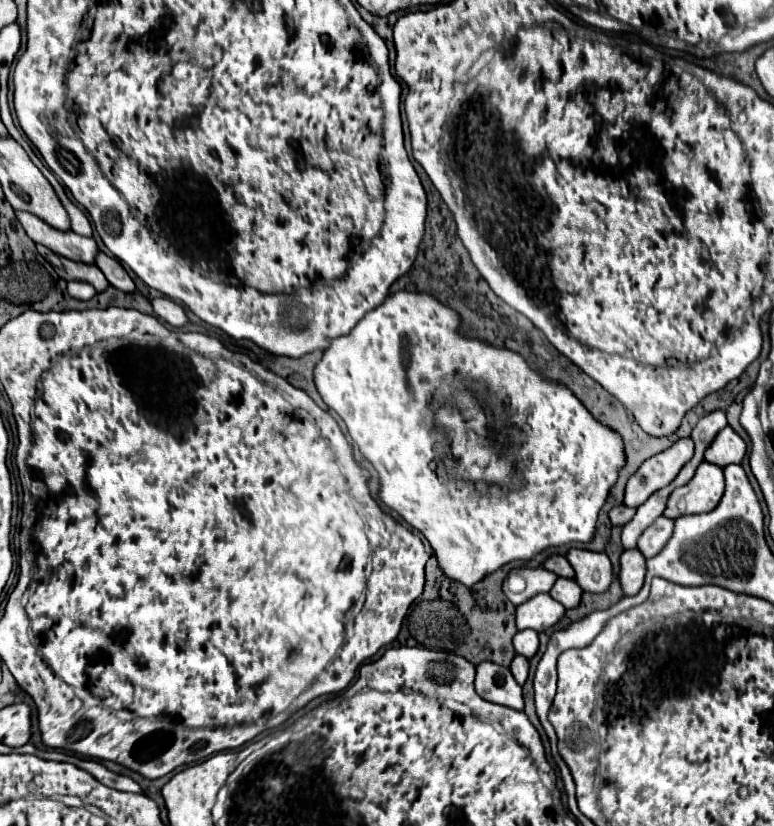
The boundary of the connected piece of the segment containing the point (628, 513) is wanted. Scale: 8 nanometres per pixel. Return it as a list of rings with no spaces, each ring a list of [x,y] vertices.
[[[620,505],[620,507],[614,507],[610,511],[610,521],[612,521],[612,525],[626,525],[634,517],[634,513],[636,513],[634,507]]]

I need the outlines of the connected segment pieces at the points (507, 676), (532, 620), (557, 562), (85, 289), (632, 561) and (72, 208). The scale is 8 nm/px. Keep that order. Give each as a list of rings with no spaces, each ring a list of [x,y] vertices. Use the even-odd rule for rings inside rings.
[[[490,661],[480,663],[476,667],[476,691],[490,703],[506,705],[516,711],[524,709],[522,687],[516,683],[510,669],[502,665]]]
[[[542,593],[516,607],[516,625],[518,629],[534,629],[540,633],[554,627],[564,617],[564,613],[564,605]]]
[[[552,555],[552,557],[544,563],[544,567],[546,567],[548,571],[556,573],[558,577],[568,577],[568,579],[574,579],[574,569],[572,569],[572,565],[568,563],[568,559],[566,559],[566,557]]]
[[[70,281],[70,283],[68,283],[68,293],[70,293],[70,297],[74,297],[74,299],[78,299],[78,301],[88,301],[96,291],[94,291],[88,283]]]
[[[628,549],[620,557],[620,585],[626,595],[636,595],[646,577],[646,557],[640,549]]]
[[[36,155],[36,165],[38,165],[38,169],[44,173],[44,177],[52,183],[52,187],[56,189],[56,193],[58,193],[58,197],[60,197],[60,201],[62,201],[62,205],[66,207],[66,211],[68,211],[68,215],[70,215],[70,219],[72,219],[72,229],[78,233],[78,235],[84,235],[84,237],[92,237],[92,227],[90,227],[90,221],[88,221],[88,217],[84,215],[84,211],[80,209],[80,207],[76,207],[70,199],[68,199],[68,195],[66,195],[66,191],[64,191],[64,187],[60,185],[60,181],[56,179],[56,175],[48,169],[48,165],[44,163],[44,159],[40,157],[40,155]]]

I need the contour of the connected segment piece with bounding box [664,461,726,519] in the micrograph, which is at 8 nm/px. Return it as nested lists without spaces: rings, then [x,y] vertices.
[[[704,461],[684,487],[672,491],[664,515],[678,519],[688,513],[712,511],[724,495],[724,469]]]

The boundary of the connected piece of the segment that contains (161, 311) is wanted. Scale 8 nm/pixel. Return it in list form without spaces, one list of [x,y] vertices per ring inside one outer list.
[[[152,299],[152,307],[154,307],[154,313],[162,321],[170,323],[172,327],[184,327],[184,325],[190,323],[186,311],[178,303],[174,303],[170,299]]]

